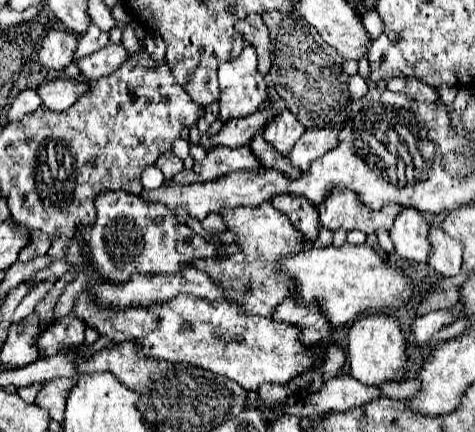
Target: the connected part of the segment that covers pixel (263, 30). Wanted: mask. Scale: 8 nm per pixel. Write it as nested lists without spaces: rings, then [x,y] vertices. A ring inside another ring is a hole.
[[[247,16],[245,20],[235,22],[235,32],[243,36],[245,44],[253,46],[259,58],[259,72],[265,76],[269,74],[271,68],[271,58],[269,58],[269,32],[267,26],[263,24],[261,16]]]

